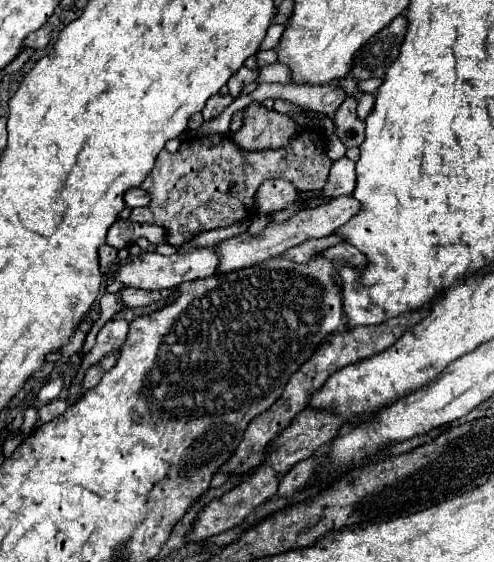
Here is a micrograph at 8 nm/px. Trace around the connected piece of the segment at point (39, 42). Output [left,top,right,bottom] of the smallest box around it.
[23,24,51,50]

